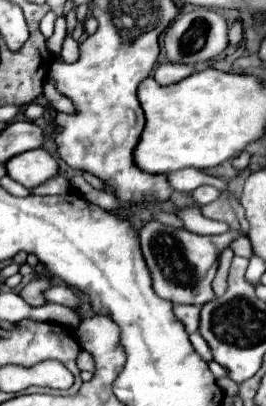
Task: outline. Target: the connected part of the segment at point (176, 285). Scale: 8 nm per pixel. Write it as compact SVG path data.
M155 220L147 222L139 232L139 240L141 240L143 258L153 278L155 292L173 304L203 306L207 304L207 300L213 300L215 292L211 292L211 282L219 266L221 248L223 246L227 248L233 240L239 238L239 234L241 232L227 232L221 236L199 236L187 230L165 226Z

